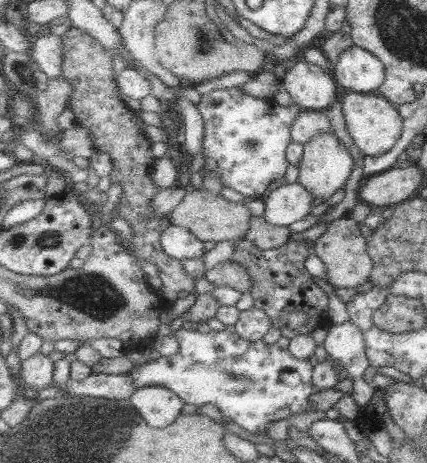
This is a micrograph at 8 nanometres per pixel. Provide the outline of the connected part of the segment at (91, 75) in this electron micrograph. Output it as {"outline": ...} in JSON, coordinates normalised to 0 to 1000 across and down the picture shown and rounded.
{"outline":[[[171,56],[148,84],[155,127],[145,164],[164,173],[180,190],[162,229],[162,235],[178,244],[180,279],[211,283],[230,324],[258,333],[267,356],[260,371],[262,389],[281,393],[290,408],[286,428],[272,441],[272,462],[295,471],[309,484],[314,512],[309,525],[293,521],[288,525],[326,562],[365,570],[386,618],[377,633],[400,652],[419,648],[424,626],[438,626],[443,633],[457,626],[461,600],[452,600],[440,590],[431,564],[405,557],[384,538],[379,512],[403,486],[400,471],[377,460],[349,473],[347,467],[365,423],[379,408],[419,402],[422,363],[410,359],[400,341],[365,341],[358,333],[361,307],[330,276],[319,242],[283,212],[288,199],[272,168],[265,114],[220,78],[178,56]]]}

